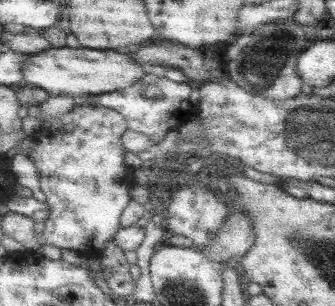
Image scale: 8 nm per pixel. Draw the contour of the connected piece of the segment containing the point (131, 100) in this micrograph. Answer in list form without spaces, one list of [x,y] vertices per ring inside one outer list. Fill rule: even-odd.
[[[147,73],[138,82],[134,82],[132,86],[115,91],[118,98],[118,114],[122,114],[126,120],[127,130],[146,134],[152,140],[153,145],[159,145],[168,132],[180,130],[182,126],[195,117],[196,106],[190,101],[190,94],[193,89],[194,86],[190,86],[188,82],[177,83],[166,77],[157,77],[152,73]],[[146,86],[158,86],[162,92],[162,98],[153,100],[142,96],[140,90]]]

